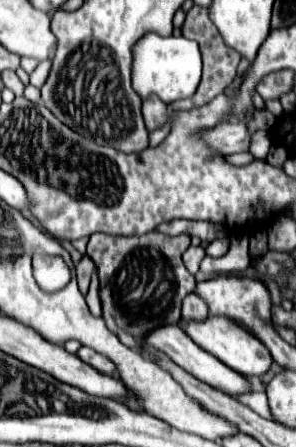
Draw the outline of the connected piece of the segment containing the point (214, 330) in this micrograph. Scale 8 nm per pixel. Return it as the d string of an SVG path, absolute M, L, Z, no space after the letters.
M207 318L205 322L193 322L193 324L183 324L185 332L195 340L197 346L219 358L223 364L233 368L235 372L243 376L263 376L269 372L273 358L271 352L247 330L243 330L237 322L231 322L229 318Z

